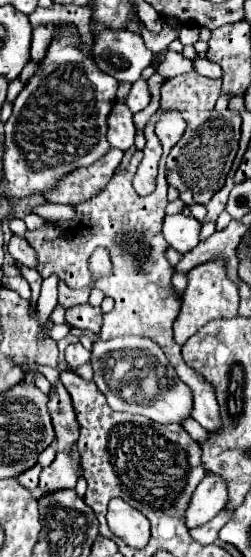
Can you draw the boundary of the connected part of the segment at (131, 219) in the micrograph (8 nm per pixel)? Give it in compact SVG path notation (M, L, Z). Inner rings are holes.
M166 112L156 122L156 136L162 144L162 160L160 160L160 170L156 178L156 190L152 194L138 196L132 186L136 166L142 158L142 152L136 150L126 172L114 174L108 186L96 198L76 206L76 212L78 212L76 218L68 222L46 222L42 228L34 232L28 230L26 240L38 254L38 270L42 278L56 274L70 288L100 288L106 296L112 296L116 300L114 310L104 314L100 340L110 340L110 338L126 336L126 334L152 338L164 350L166 358L174 366L180 380L192 388L194 392L192 418L200 422L206 430L216 432L216 430L222 430L222 424L220 424L220 406L216 402L212 384L184 362L180 346L172 338L172 322L176 320L180 312L180 296L174 294L170 288L170 278L174 274L174 268L164 258L164 252L168 250L168 244L162 236L164 208L168 204L164 160L170 148L184 134L184 128L186 124L178 112ZM80 216L90 216L90 218L82 220ZM96 246L106 246L110 250L112 264L114 264L112 276L102 278L102 280L92 280L90 270L88 270L88 256L94 252Z

